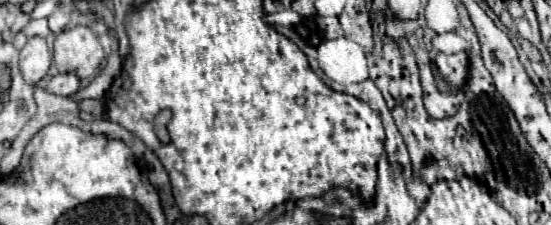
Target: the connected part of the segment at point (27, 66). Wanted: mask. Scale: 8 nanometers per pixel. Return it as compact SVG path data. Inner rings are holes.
M34 36L26 42L26 46L20 50L20 70L26 82L38 84L50 68L50 50L46 46L46 40L40 36Z

